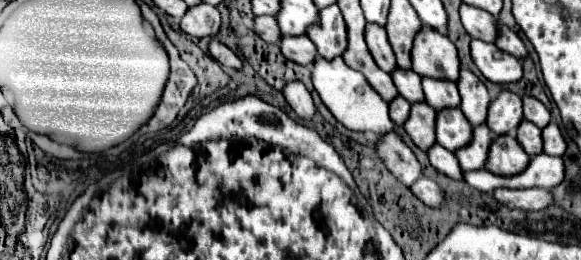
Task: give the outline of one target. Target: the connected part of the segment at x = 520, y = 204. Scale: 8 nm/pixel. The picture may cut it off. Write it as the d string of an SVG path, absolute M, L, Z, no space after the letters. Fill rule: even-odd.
M494 189L492 195L502 205L524 211L538 211L554 203L550 191L544 189Z

